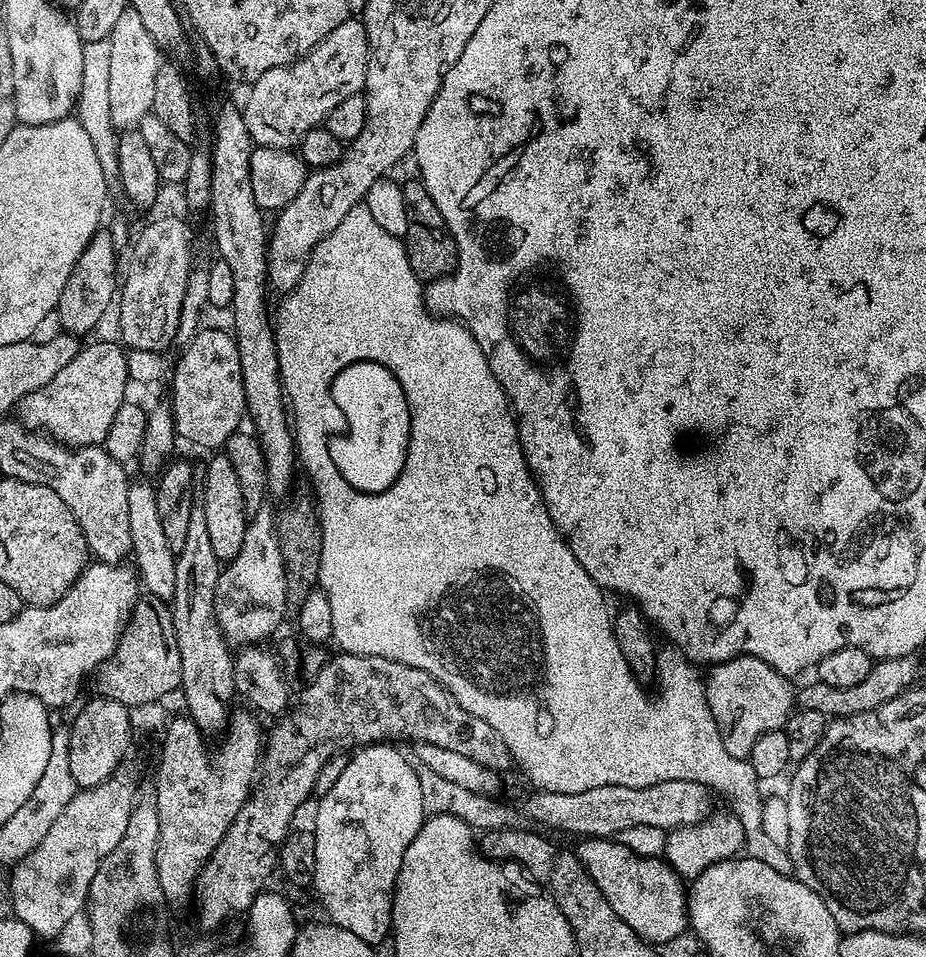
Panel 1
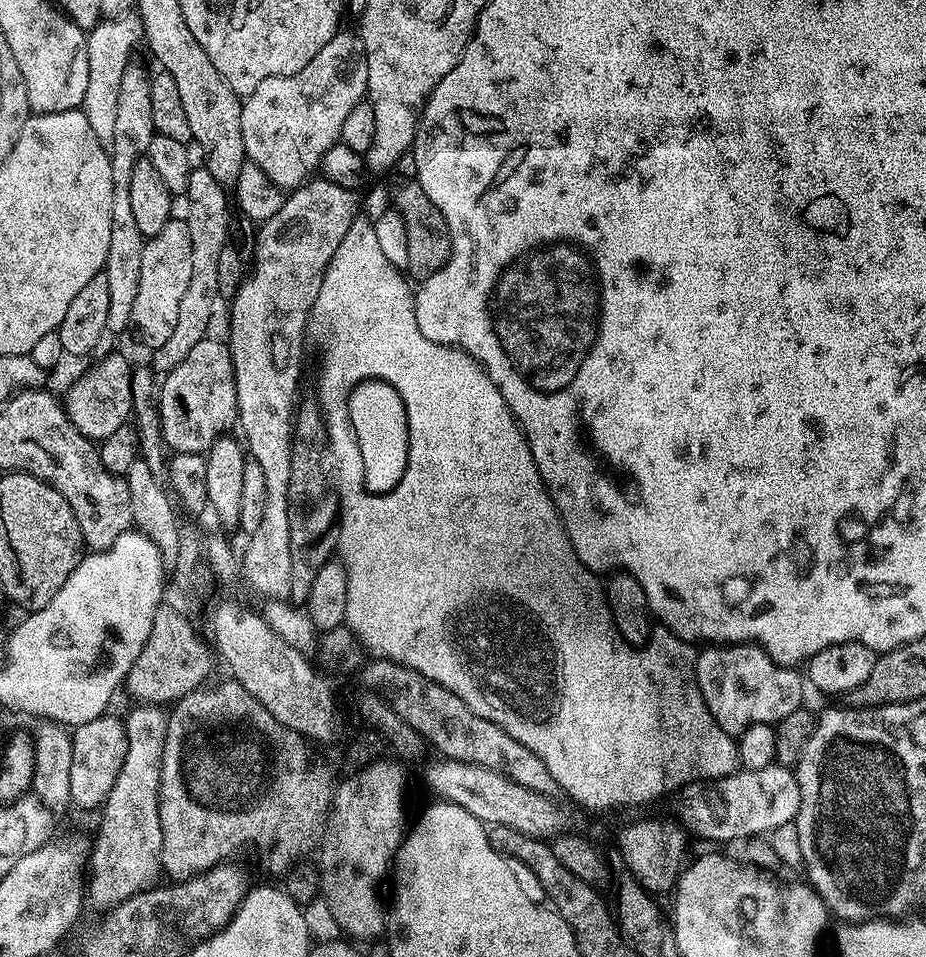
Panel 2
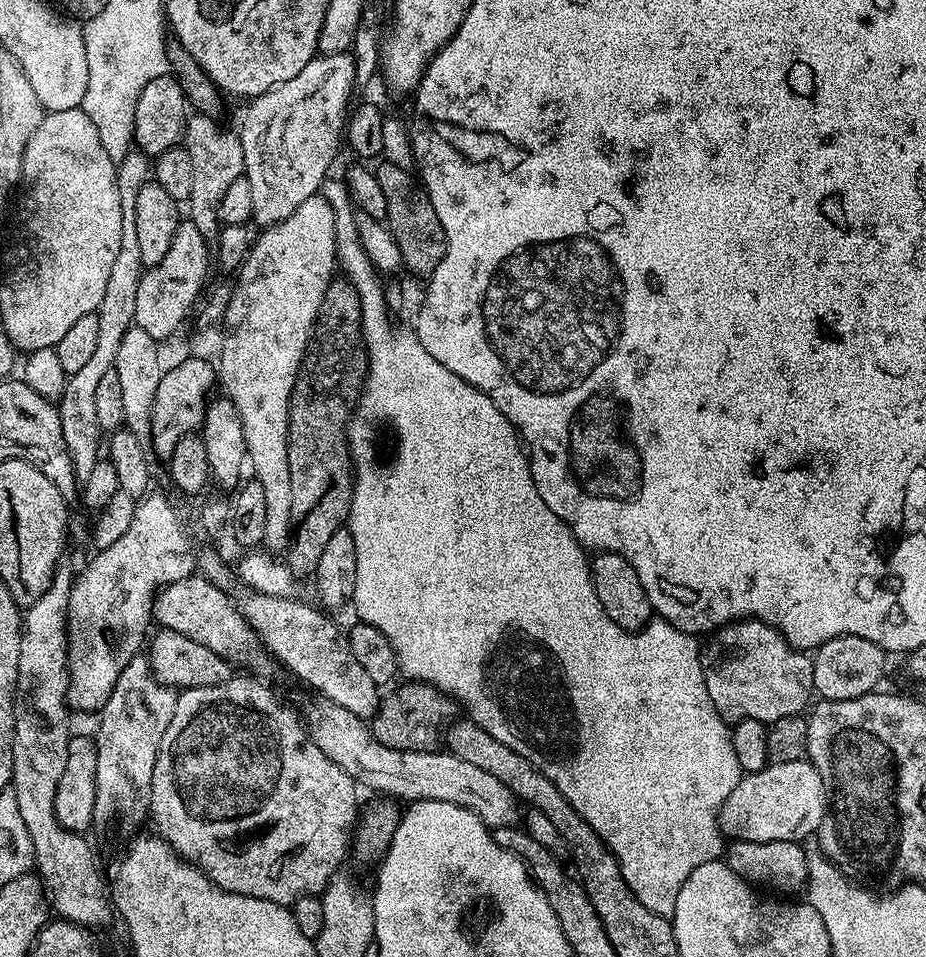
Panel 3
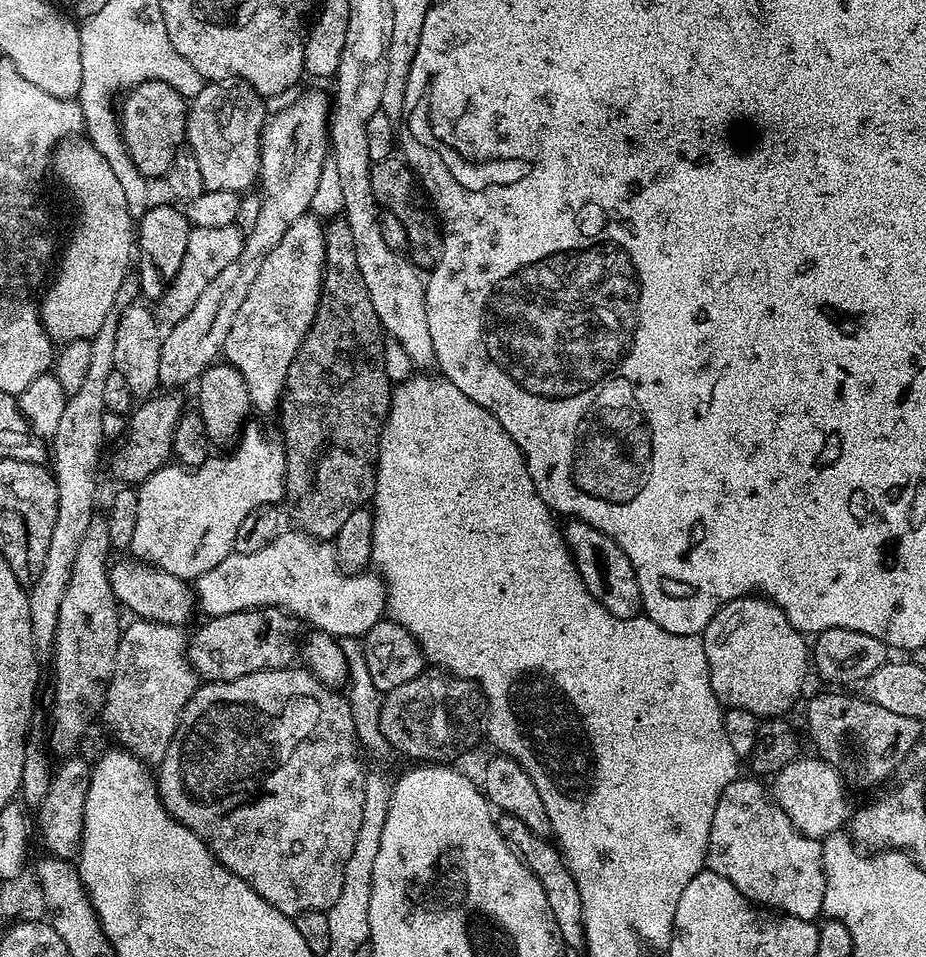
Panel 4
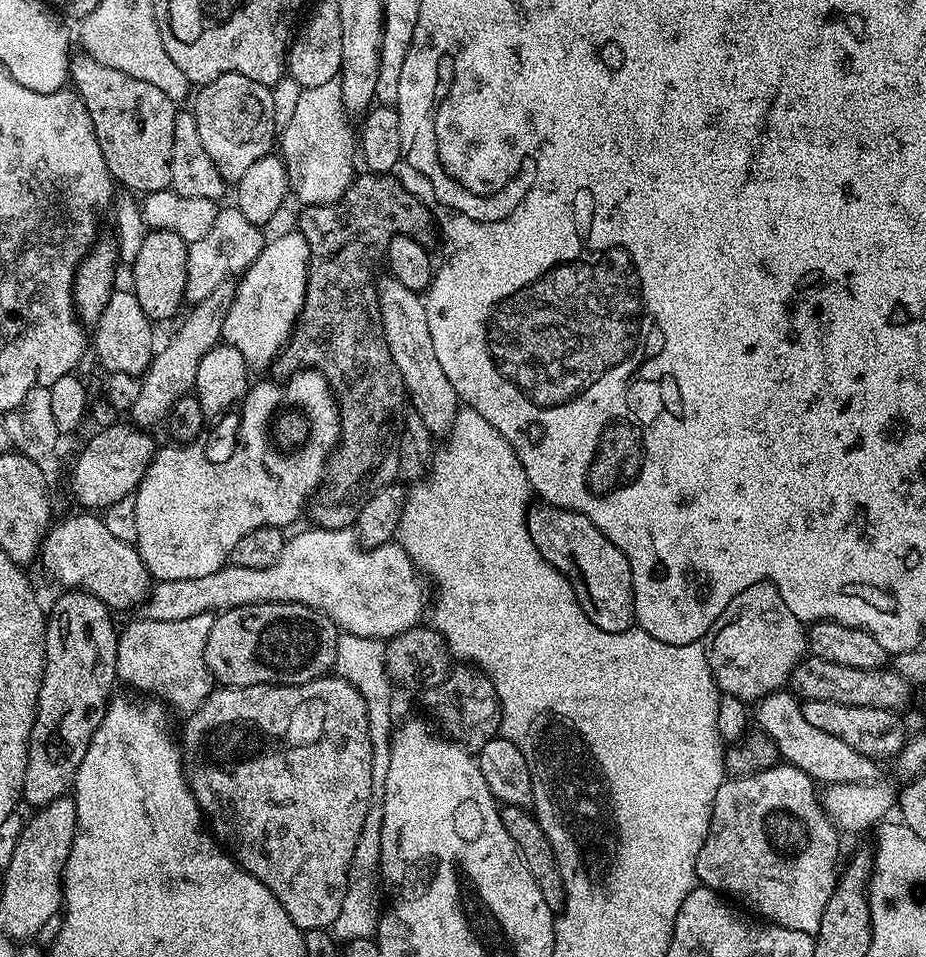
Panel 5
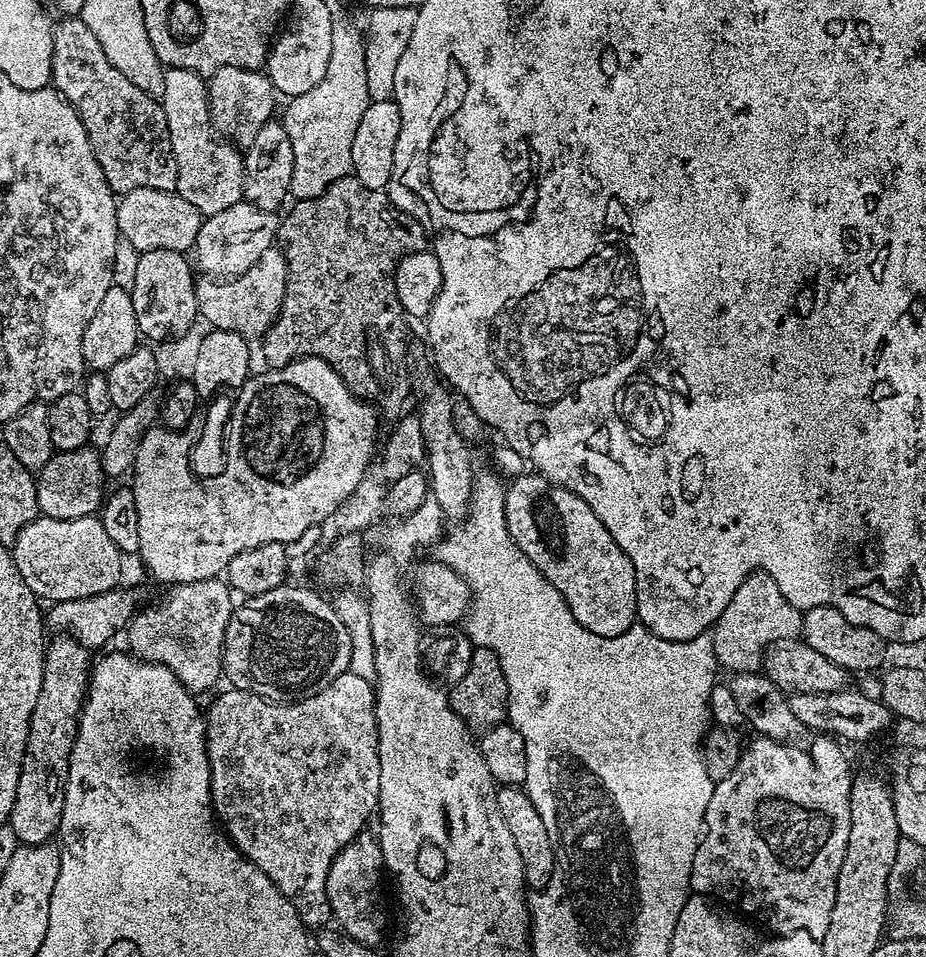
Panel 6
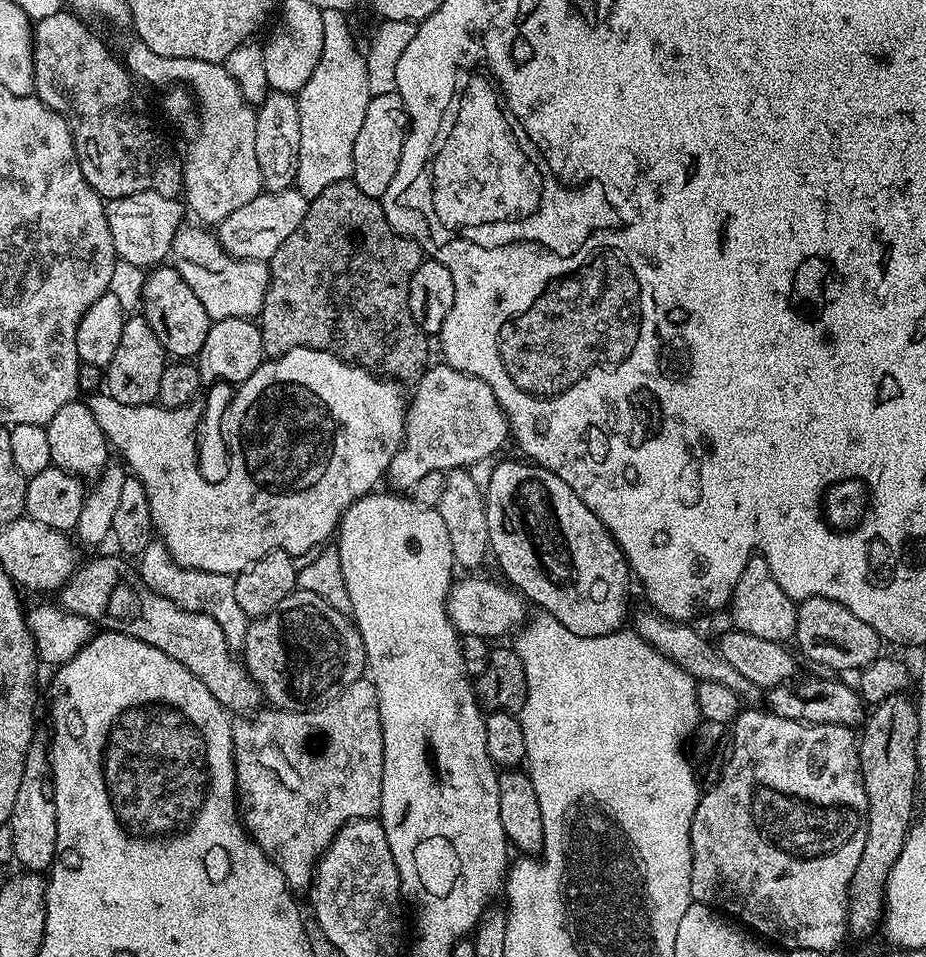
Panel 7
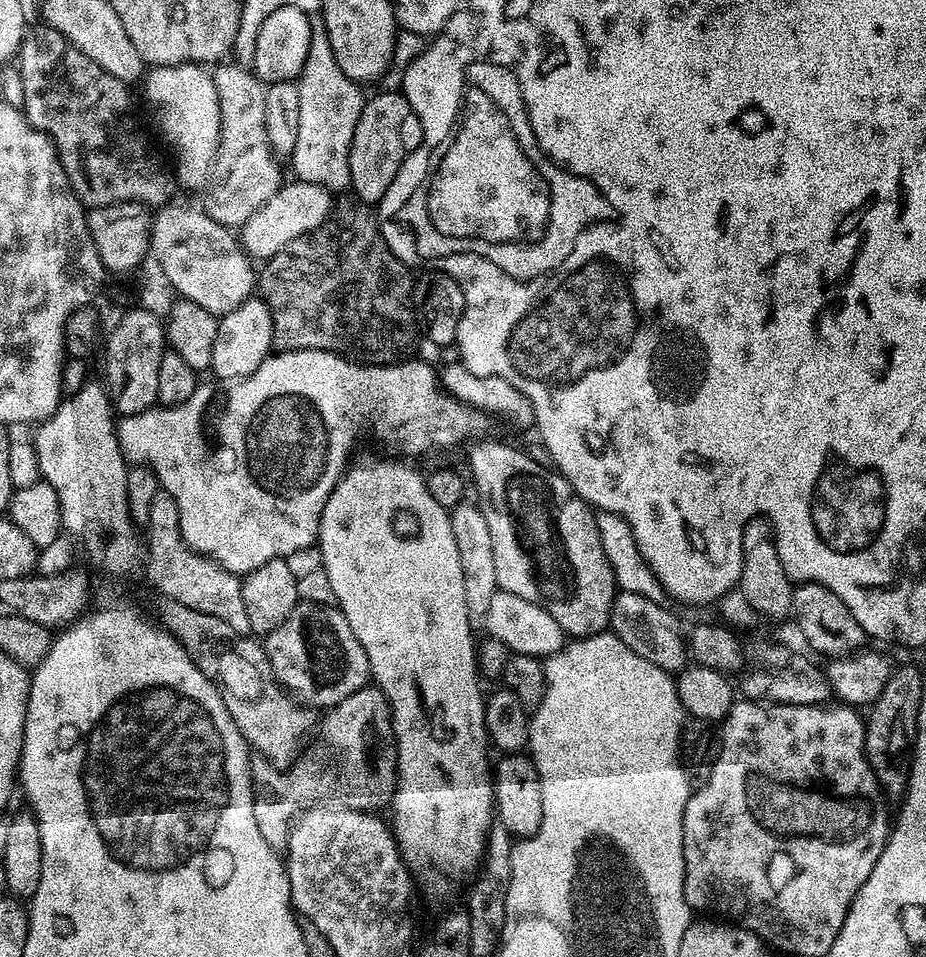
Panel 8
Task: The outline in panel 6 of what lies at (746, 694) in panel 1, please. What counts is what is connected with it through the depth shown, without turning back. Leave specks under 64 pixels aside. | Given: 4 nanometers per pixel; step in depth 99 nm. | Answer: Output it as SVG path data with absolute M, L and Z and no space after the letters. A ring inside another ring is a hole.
M751 572L734 590L734 598L726 605L726 610L718 617L711 629L712 644L710 651L715 663L729 668L729 673L760 672L764 663L764 653L772 644L780 640L795 640L803 633L804 617L801 609L790 606L786 598L782 598L782 590L778 590L778 582L765 572Z

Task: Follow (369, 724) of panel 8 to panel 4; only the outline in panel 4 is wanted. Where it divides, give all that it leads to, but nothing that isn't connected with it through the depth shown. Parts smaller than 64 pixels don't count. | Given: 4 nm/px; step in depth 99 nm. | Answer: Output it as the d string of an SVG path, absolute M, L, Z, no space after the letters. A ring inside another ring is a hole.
M304 666L263 668L261 672L246 674L237 680L204 682L197 687L180 715L180 724L170 742L170 750L166 750L158 765L160 801L174 819L182 822L182 826L194 830L194 834L206 842L208 849L216 855L218 862L222 862L222 866L226 866L226 870L238 874L238 878L262 894L262 898L266 898L274 910L282 910L282 914L293 918L310 910L327 912L334 906L334 902L338 902L338 894L342 894L342 874L346 874L346 862L350 862L358 830L362 830L366 767L360 761L360 755L362 756L362 749L356 736L352 705L343 691L328 687Z

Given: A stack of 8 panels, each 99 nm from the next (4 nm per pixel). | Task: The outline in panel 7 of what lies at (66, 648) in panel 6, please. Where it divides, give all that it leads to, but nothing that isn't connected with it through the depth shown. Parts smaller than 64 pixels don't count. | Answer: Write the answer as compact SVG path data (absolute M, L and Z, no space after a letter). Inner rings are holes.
M34 742L28 748L26 762L22 766L22 782L14 797L14 810L8 819L7 828L14 838L13 861L21 869L30 872L47 873L52 866L52 856L56 852L56 807L52 801L52 786L48 766L47 747Z

